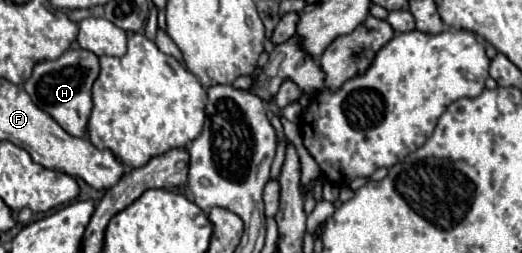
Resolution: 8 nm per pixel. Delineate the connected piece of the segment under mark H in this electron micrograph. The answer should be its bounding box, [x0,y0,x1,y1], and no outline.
[23,48,99,138]

